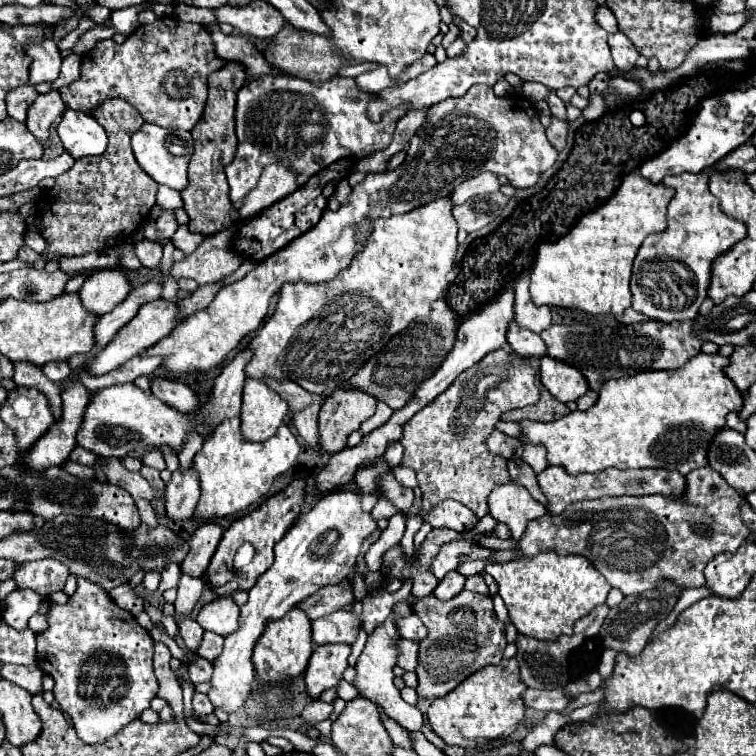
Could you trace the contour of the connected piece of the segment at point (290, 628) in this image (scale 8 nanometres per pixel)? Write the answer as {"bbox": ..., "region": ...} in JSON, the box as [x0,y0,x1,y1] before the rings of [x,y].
{"bbox":[252,607,312,683],"region":[[[292,607],[286,613],[286,617],[268,621],[268,627],[254,645],[252,661],[262,683],[278,683],[288,677],[300,675],[306,669],[310,655],[312,655],[312,621],[300,607]]]}

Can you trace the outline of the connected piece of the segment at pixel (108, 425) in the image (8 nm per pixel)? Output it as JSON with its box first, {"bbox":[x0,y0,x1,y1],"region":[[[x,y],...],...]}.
{"bbox":[76,383,196,459],"region":[[[134,383],[114,385],[92,393],[84,409],[82,425],[76,433],[76,443],[78,447],[84,447],[96,455],[120,459],[146,445],[168,445],[176,451],[176,445],[180,445],[180,437],[184,437],[184,425],[188,425],[188,421],[196,421],[196,413],[180,415],[176,413],[176,409],[164,405],[152,393],[140,391]]]}

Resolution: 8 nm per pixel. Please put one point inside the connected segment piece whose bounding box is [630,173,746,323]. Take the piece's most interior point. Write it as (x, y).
(671, 273)

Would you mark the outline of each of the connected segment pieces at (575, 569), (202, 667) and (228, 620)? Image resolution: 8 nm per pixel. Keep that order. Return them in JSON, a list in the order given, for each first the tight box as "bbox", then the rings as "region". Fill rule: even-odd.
[{"bbox":[484,551,612,641],"region":[[[556,551],[524,557],[524,561],[488,563],[484,571],[496,579],[498,595],[504,599],[510,621],[516,625],[516,629],[522,635],[538,641],[554,641],[562,633],[570,635],[574,621],[588,615],[596,605],[604,603],[608,591],[612,589],[586,557],[562,557]]]},{"bbox":[190,657,212,683],"region":[[[198,657],[190,663],[190,679],[192,683],[202,683],[202,681],[210,681],[212,677],[212,663]]]},{"bbox":[196,597,240,637],"region":[[[216,597],[214,601],[202,607],[196,621],[206,631],[214,631],[224,637],[238,627],[238,617],[240,617],[240,607],[234,603],[232,597]]]}]

